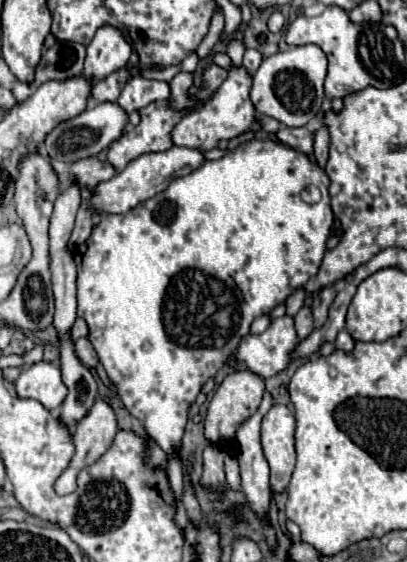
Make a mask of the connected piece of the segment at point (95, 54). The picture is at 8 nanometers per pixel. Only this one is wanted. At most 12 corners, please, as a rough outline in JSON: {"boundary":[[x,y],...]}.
{"boundary":[[100,28],[86,50],[84,76],[104,80],[122,70],[132,46]]}

